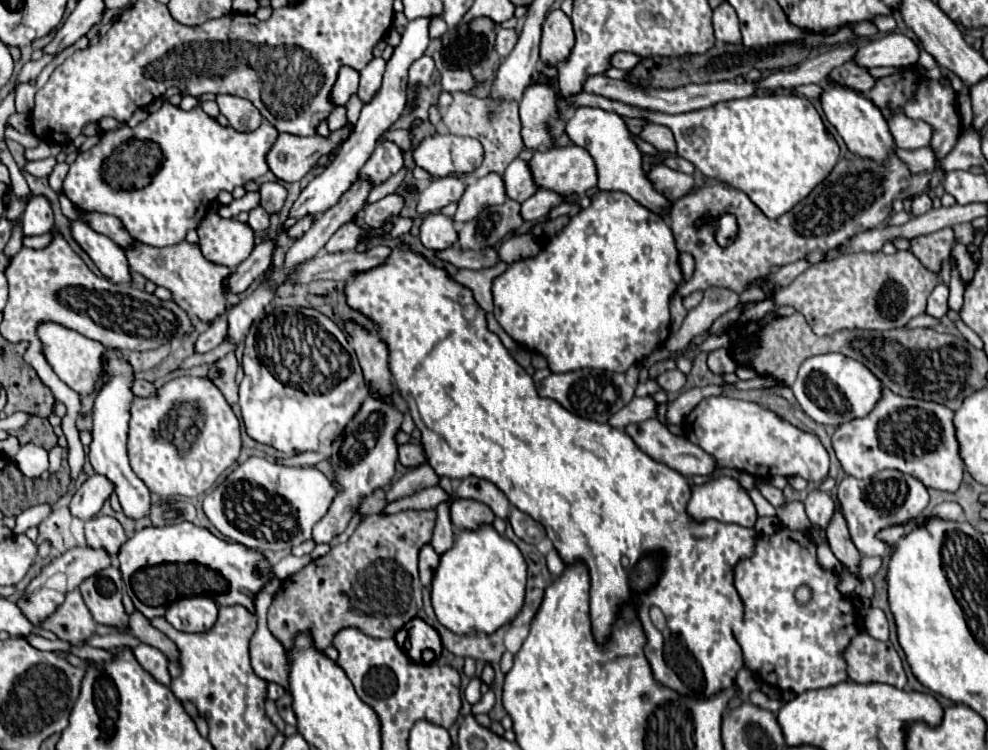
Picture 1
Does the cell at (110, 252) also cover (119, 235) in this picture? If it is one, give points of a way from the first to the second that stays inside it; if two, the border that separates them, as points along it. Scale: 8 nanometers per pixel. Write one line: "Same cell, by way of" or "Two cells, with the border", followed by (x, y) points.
Two cells, with the border (81, 220), (87, 222), (94, 231), (106, 235), (116, 245), (125, 250)

